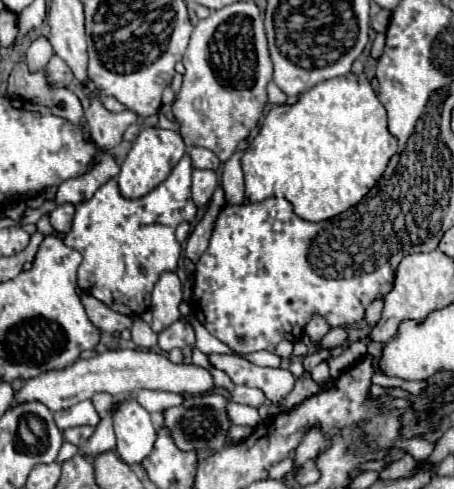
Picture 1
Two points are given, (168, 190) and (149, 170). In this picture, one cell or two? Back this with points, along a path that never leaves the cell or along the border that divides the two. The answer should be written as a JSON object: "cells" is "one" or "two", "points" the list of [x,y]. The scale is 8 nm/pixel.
{"cells":"two","points":[[138,198],[146,196],[146,194],[149,194],[154,188],[157,188],[164,182],[179,161]]}

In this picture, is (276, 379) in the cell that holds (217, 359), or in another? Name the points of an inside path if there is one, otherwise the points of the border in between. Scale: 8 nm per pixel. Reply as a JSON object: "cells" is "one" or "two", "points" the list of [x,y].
{"cells":"one","points":[[274,377]]}

